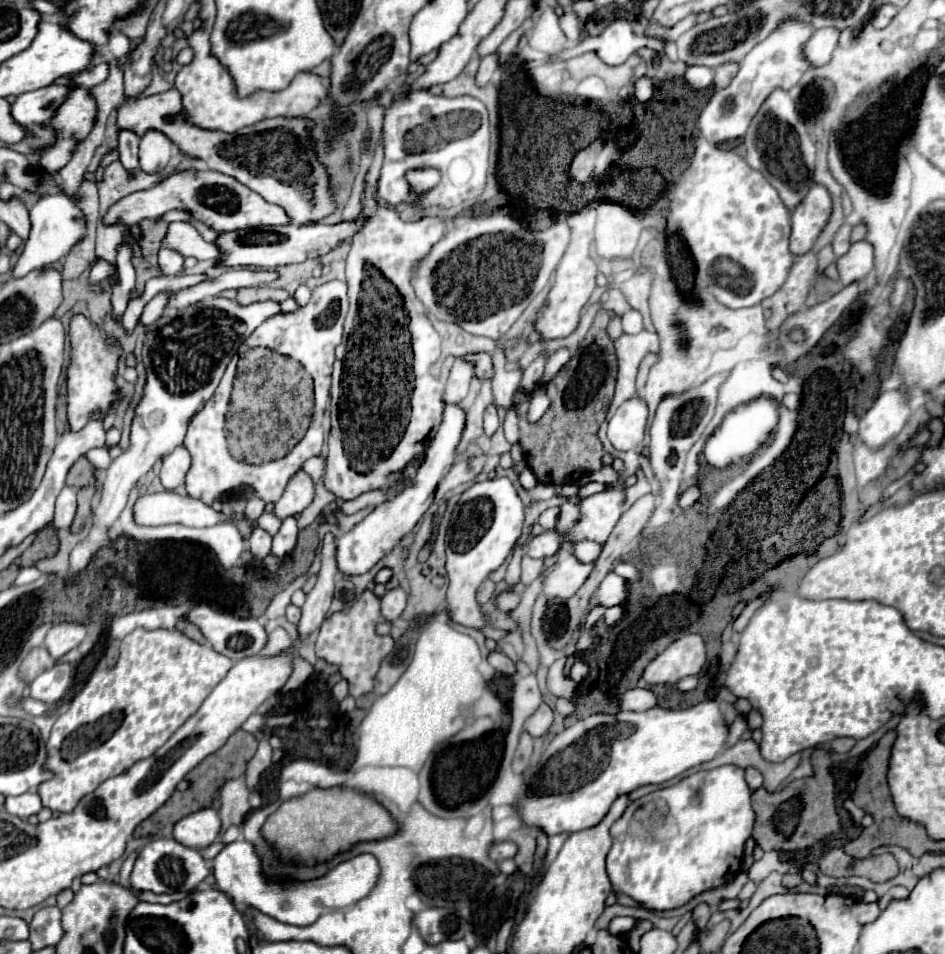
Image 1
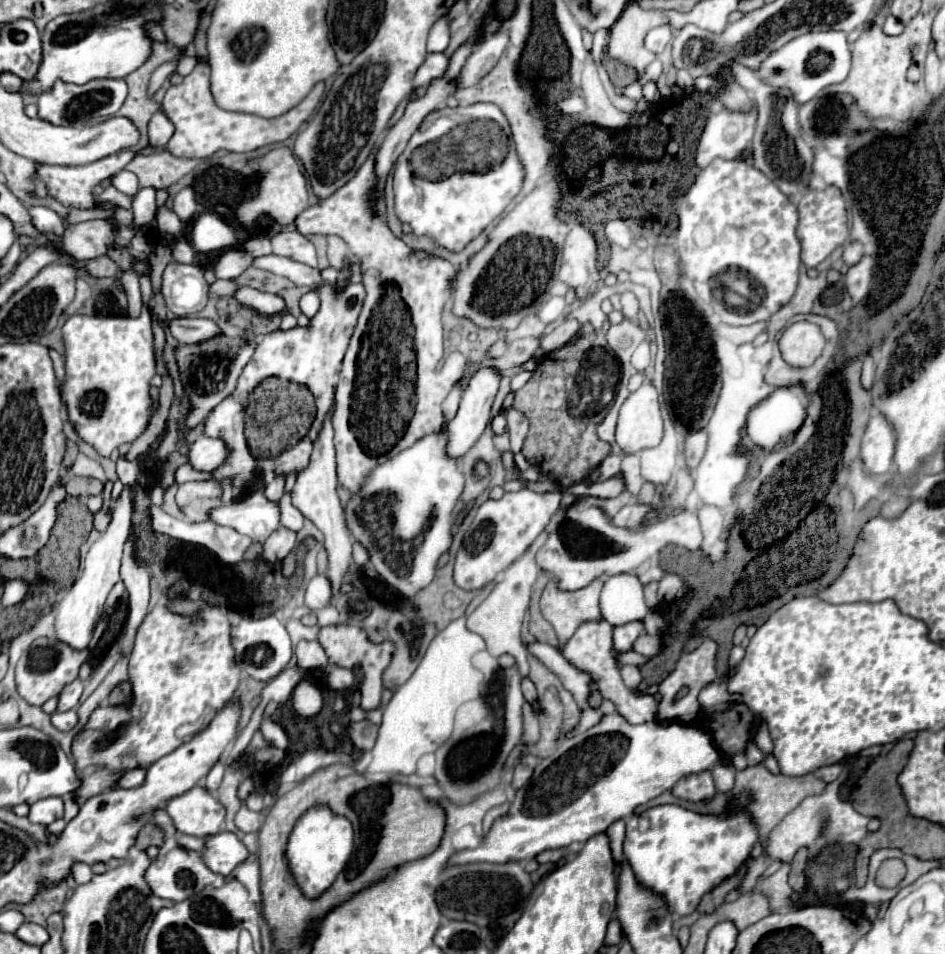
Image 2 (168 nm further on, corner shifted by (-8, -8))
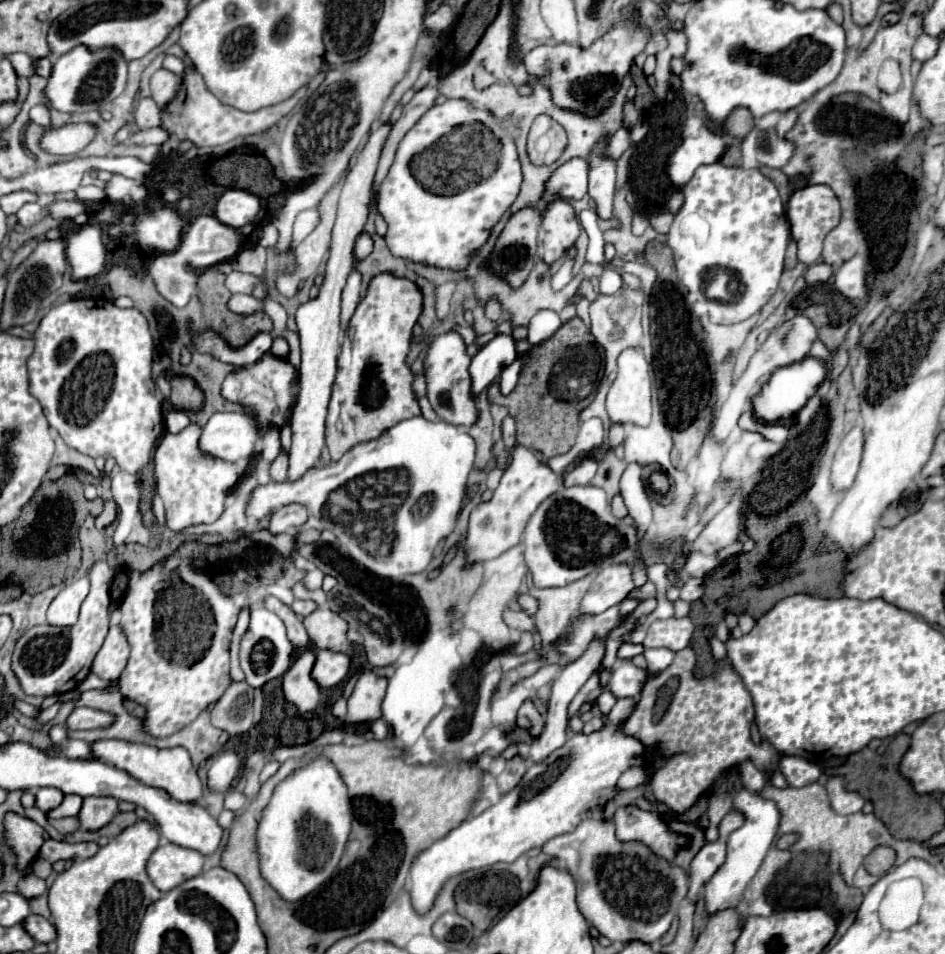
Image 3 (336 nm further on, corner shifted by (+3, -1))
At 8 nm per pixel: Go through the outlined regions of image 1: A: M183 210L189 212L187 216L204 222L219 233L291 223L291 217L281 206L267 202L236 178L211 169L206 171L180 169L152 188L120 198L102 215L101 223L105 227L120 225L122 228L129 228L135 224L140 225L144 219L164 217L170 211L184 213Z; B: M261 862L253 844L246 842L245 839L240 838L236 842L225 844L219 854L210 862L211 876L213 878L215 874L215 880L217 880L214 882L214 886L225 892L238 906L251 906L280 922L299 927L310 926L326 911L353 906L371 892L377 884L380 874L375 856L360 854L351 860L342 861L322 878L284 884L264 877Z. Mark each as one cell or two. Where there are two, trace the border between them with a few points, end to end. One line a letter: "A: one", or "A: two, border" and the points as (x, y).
A: one
B: one

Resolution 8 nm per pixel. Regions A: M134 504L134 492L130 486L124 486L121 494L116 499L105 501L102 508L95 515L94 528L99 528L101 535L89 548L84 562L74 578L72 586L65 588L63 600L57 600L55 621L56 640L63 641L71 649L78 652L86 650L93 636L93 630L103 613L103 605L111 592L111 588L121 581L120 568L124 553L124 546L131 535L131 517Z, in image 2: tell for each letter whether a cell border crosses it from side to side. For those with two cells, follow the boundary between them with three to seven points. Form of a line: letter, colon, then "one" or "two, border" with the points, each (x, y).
A: two, border (109, 502), (109, 521), (105, 528), (100, 531)

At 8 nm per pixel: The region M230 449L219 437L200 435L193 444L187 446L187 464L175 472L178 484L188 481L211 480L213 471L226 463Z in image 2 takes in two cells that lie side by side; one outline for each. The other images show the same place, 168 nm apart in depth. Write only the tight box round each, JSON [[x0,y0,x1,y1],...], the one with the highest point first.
[[185,435,230,472],[175,463,213,484]]

